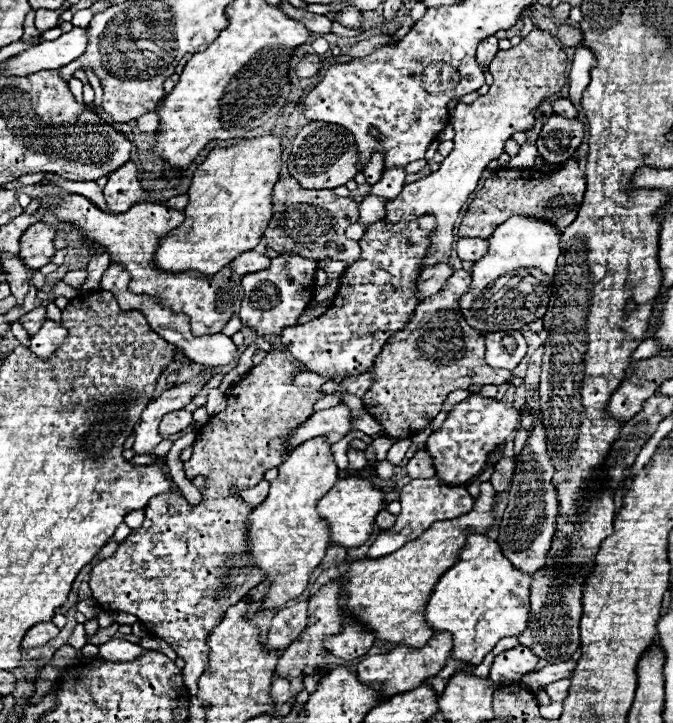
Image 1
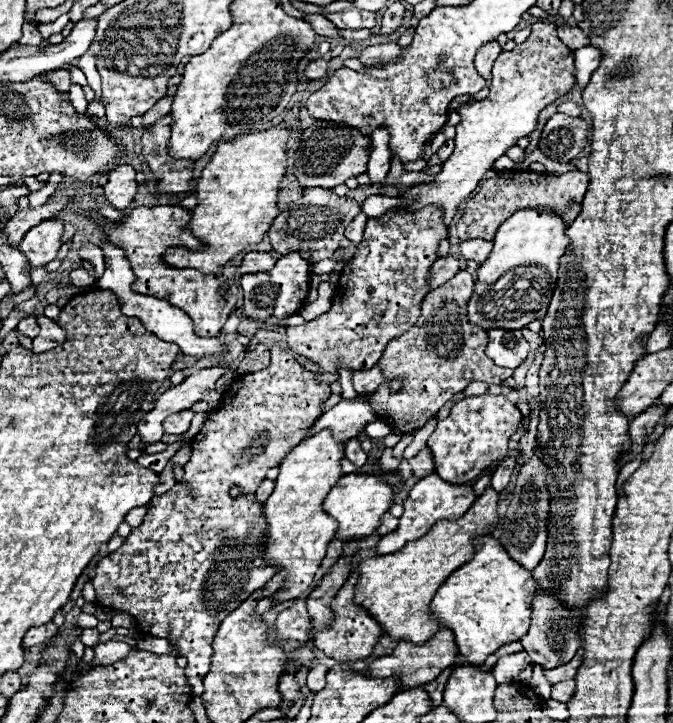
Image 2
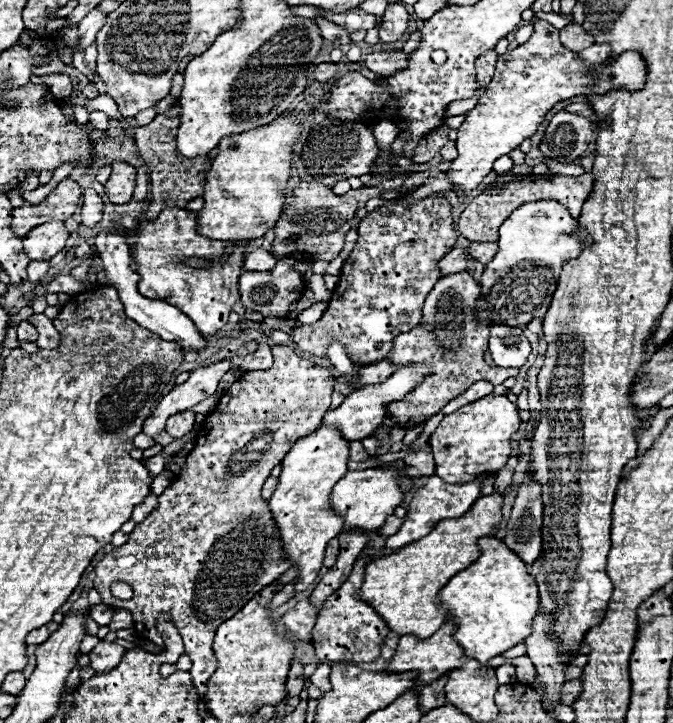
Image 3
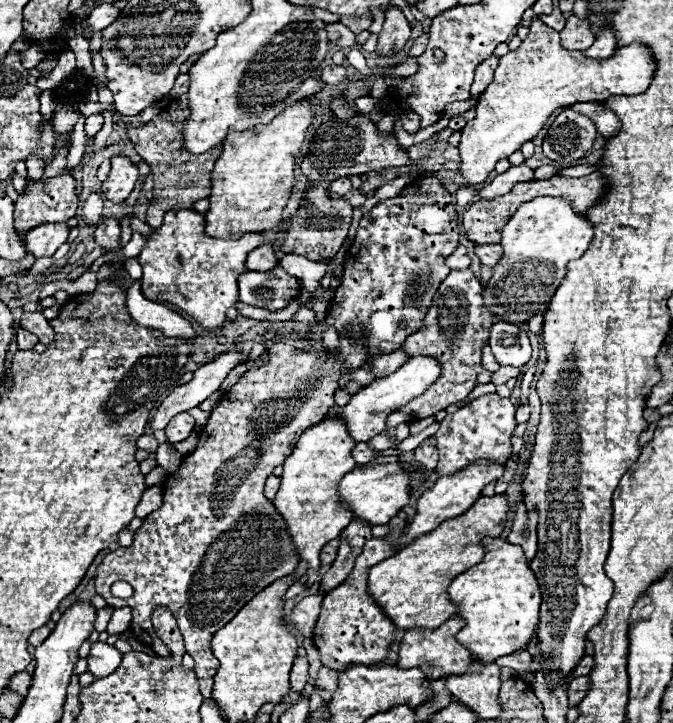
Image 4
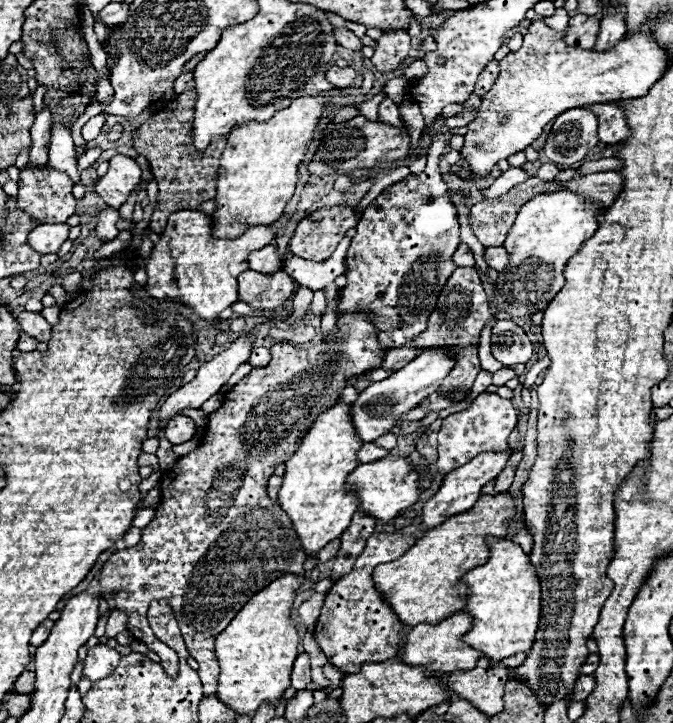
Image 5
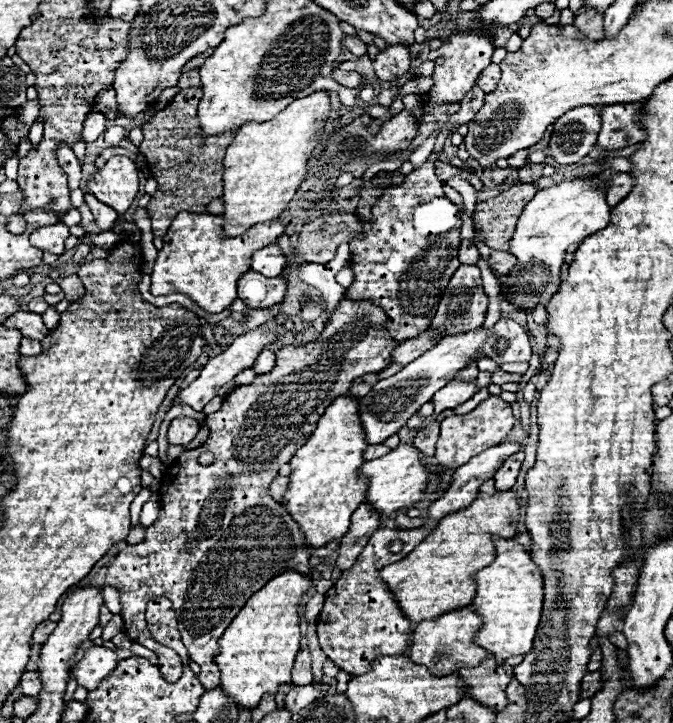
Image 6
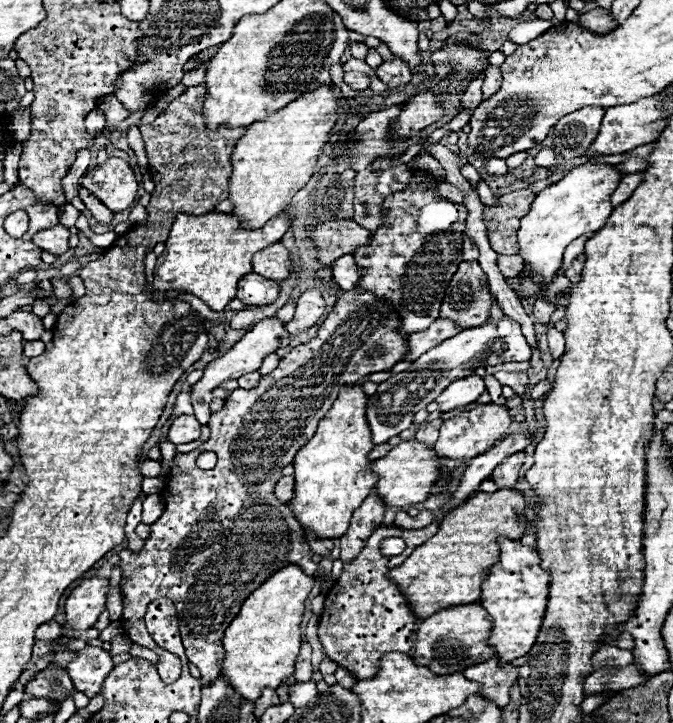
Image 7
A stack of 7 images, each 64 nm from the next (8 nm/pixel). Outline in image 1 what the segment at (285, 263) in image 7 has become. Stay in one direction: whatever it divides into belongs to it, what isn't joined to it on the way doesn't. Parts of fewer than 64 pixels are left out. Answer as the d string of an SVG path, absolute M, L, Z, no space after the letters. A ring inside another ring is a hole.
M250 250L250 252L242 252L230 266L232 266L232 270L238 276L244 276L244 274L250 274L250 272L266 270L270 266L270 258L264 256L264 254L254 252L254 250Z

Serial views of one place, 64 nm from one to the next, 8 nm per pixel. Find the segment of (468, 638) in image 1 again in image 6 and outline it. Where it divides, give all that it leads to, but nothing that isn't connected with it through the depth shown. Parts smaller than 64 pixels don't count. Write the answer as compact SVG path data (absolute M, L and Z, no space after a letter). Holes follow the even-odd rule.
M494 538L494 544L496 560L474 576L478 590L472 608L484 620L484 626L474 642L490 650L498 662L504 662L512 656L526 654L532 648L544 602L544 578L540 568L532 562L530 552L522 544L506 538Z

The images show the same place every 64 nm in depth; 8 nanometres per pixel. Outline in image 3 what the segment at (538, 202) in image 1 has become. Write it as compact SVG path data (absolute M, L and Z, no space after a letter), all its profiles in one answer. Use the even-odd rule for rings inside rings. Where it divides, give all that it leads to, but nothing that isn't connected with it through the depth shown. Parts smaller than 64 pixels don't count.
M582 174L582 176L526 176L520 180L510 182L504 190L490 190L490 186L476 198L470 200L466 210L460 214L458 220L458 230L466 240L498 240L498 228L510 216L516 208L528 202L544 200L544 198L554 198L560 204L564 204L574 218L580 216L582 204L588 200L588 194L592 192L594 186L594 176Z

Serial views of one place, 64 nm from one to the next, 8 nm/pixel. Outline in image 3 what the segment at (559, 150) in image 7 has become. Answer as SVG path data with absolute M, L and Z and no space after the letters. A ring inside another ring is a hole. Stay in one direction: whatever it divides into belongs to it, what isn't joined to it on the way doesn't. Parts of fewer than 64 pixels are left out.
M558 112L544 132L540 150L552 160L570 164L588 150L592 136L594 126L588 118L574 116L570 112Z

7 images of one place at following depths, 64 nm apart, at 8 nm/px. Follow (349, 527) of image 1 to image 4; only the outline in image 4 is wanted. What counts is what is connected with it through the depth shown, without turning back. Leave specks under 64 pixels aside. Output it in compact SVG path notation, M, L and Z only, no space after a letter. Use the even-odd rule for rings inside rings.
M384 462L354 468L342 478L338 494L344 502L352 506L354 518L366 520L372 526L388 524L390 518L394 518L410 502L410 474L400 466L400 462Z

